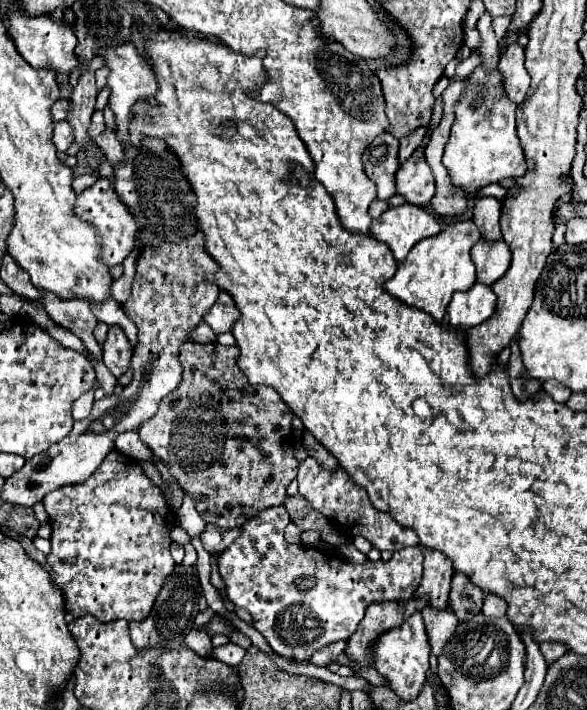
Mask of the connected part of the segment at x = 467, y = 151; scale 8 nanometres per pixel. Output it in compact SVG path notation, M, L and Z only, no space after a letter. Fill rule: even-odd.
M483 66L475 68L465 82L465 94L455 106L455 124L445 146L443 166L447 166L453 186L461 188L467 198L475 198L487 184L523 176L527 172L527 164L515 128L515 104L507 100L501 88L499 70L487 72Z

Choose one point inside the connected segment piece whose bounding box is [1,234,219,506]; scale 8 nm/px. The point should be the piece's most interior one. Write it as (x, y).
(169, 296)

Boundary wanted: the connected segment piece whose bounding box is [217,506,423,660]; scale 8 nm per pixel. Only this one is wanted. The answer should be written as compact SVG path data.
M285 506L265 508L241 526L239 538L217 558L227 598L253 616L253 628L285 658L309 660L315 650L337 640L349 640L369 604L409 600L421 584L421 546L393 552L389 562L353 564L325 556L311 546L289 544L283 538L287 524Z

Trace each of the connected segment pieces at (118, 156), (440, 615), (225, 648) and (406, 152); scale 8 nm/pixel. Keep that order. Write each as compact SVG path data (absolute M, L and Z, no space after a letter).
M109 128L95 140L95 144L103 150L103 154L107 156L111 168L117 168L117 164L123 162L123 144L117 140L115 132L111 132Z
M427 606L423 608L421 614L425 620L431 650L433 650L433 654L439 656L443 652L443 646L447 644L447 640L455 632L457 616L451 612L451 608L447 608L447 612L435 612L435 608L427 608Z
M228 642L225 645L214 647L212 656L233 668L238 668L245 654L245 649L232 642Z
M417 128L411 136L405 136L405 138L401 140L401 146L399 146L399 160L401 160L401 164L403 164L403 162L415 152L415 148L423 142L425 130L427 130L427 128Z

